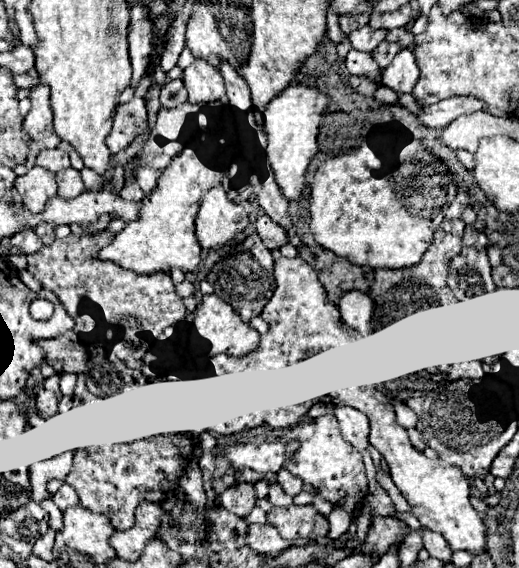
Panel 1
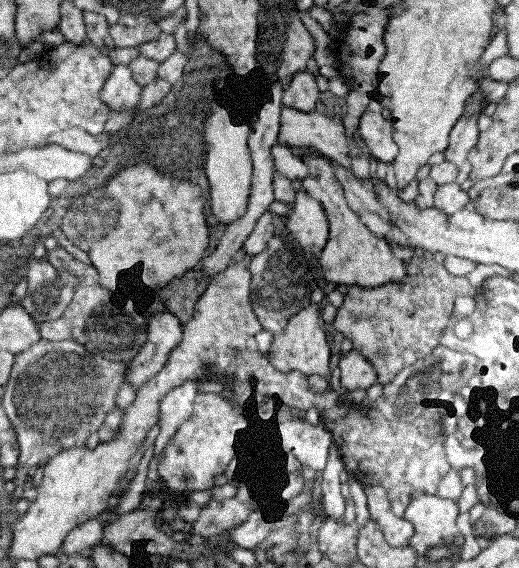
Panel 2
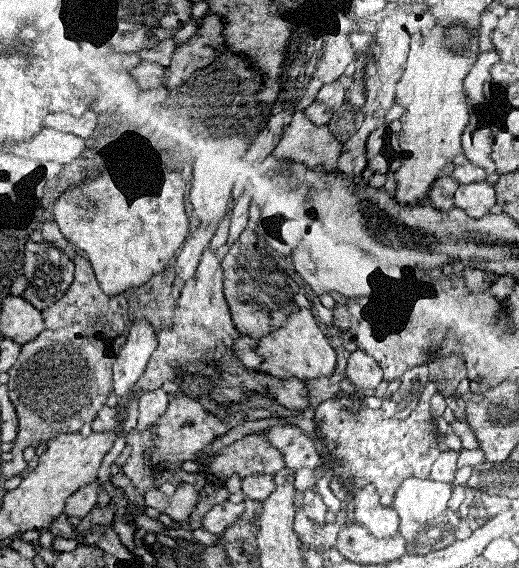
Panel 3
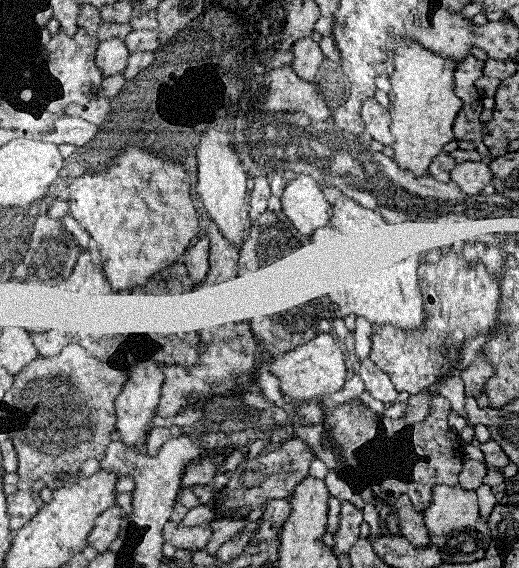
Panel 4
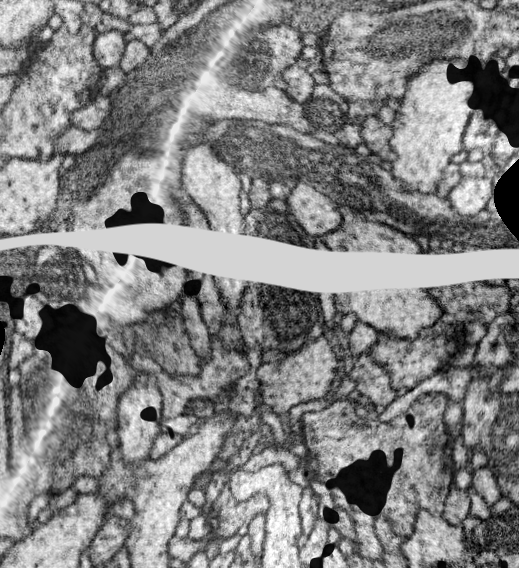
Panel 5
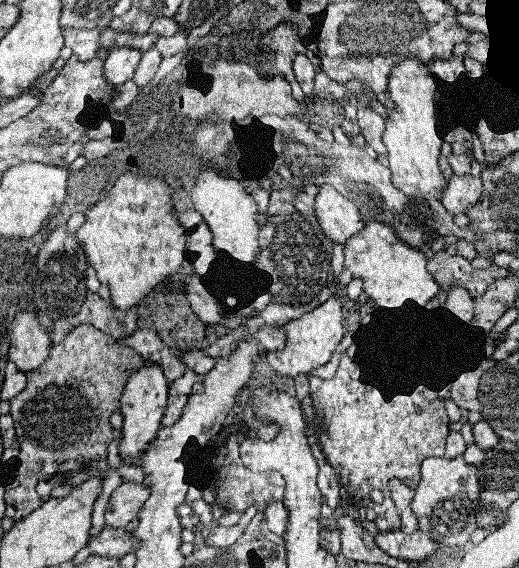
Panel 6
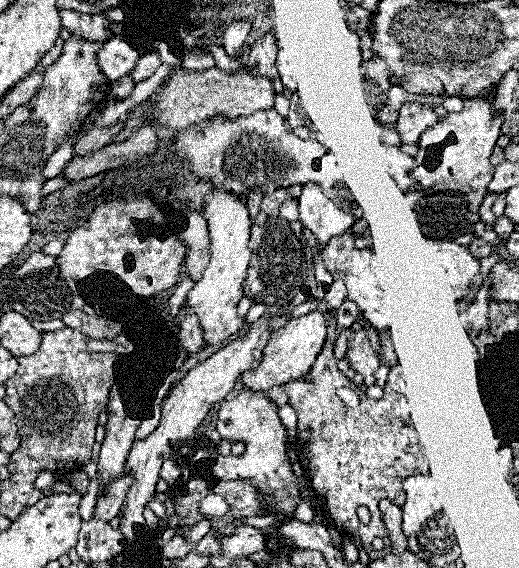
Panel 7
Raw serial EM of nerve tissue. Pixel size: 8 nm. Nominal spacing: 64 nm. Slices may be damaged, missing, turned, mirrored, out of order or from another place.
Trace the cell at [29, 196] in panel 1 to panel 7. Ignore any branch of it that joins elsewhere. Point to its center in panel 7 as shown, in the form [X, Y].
[509, 174]

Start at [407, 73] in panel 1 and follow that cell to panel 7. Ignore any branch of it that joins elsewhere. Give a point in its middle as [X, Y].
[116, 56]

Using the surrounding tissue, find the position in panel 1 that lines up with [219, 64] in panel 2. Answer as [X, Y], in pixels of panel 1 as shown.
[300, 58]

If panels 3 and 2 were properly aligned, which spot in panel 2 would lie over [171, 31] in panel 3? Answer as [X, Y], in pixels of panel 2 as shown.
[171, 19]

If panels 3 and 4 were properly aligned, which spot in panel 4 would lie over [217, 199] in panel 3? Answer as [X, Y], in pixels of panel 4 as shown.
[229, 189]

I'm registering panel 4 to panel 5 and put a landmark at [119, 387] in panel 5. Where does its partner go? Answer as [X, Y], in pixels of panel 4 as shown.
[114, 390]

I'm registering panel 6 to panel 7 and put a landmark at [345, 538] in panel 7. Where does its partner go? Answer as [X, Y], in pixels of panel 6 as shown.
[358, 520]

